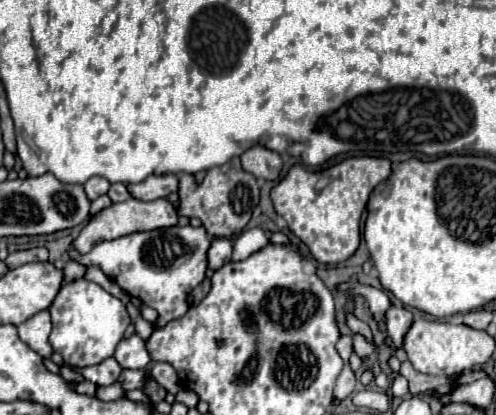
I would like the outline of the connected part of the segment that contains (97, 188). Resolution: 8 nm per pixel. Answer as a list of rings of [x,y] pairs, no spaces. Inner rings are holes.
[[[94,177],[94,179],[88,179],[84,183],[84,191],[86,191],[90,201],[98,199],[100,195],[106,195],[108,189],[110,189],[110,183],[106,183],[106,179],[102,179],[102,177]]]

